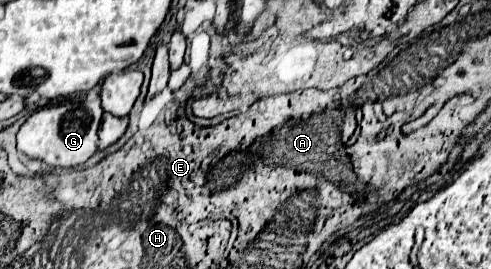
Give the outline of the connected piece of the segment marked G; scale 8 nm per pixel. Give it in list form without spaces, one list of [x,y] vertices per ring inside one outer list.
[[[100,101],[84,103],[60,103],[42,107],[32,113],[18,131],[18,149],[32,157],[40,159],[50,167],[76,167],[86,163],[98,151],[98,127],[100,127],[102,107]]]

